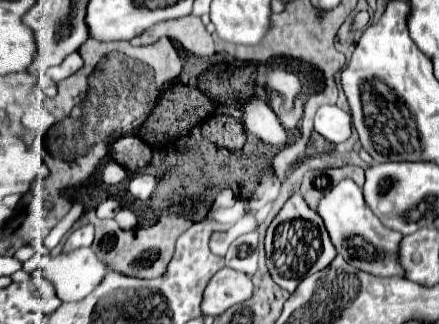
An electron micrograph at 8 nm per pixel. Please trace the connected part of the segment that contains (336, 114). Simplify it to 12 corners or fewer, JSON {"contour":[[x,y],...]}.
{"contour":[[322,106],[314,130],[328,142],[350,138],[350,114]]}

